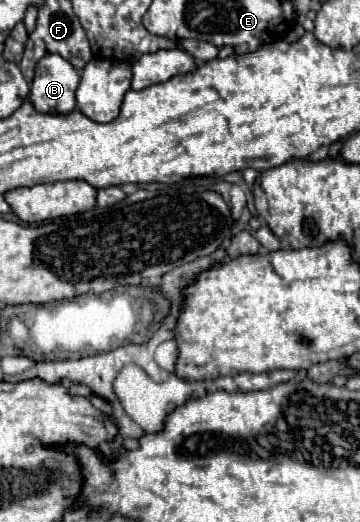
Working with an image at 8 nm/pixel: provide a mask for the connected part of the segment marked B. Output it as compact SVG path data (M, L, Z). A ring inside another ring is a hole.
M46 55L36 65L30 89L30 103L40 113L70 113L76 109L78 71L60 55Z

